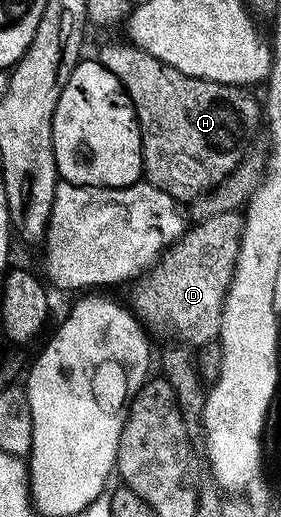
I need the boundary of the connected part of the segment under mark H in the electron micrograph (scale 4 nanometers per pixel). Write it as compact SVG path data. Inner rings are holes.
M128 42L103 45L99 59L104 68L119 78L133 103L141 131L143 176L148 183L171 194L175 201L192 202L226 180L241 165L250 151L249 143L257 127L263 124L263 108L249 93L252 91L235 84L220 84L188 76L175 70L175 66L167 66L167 62L159 62L159 58L151 58L151 54Z

